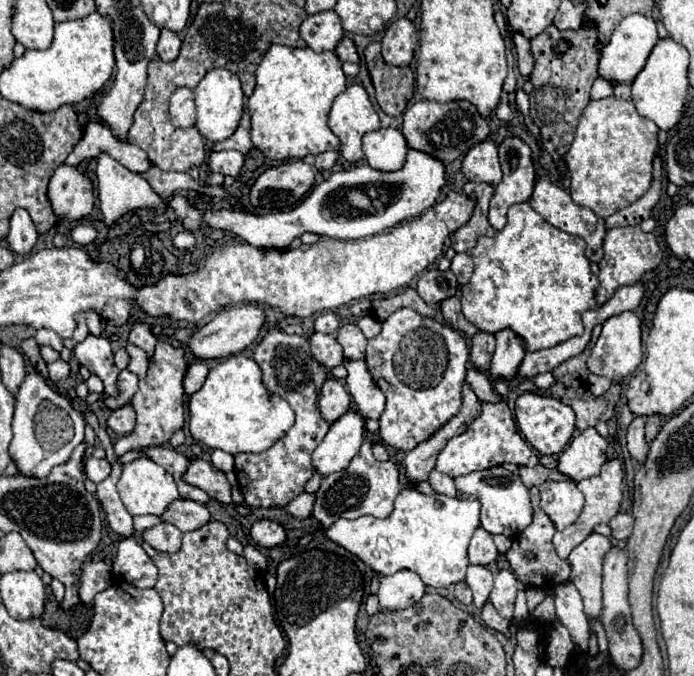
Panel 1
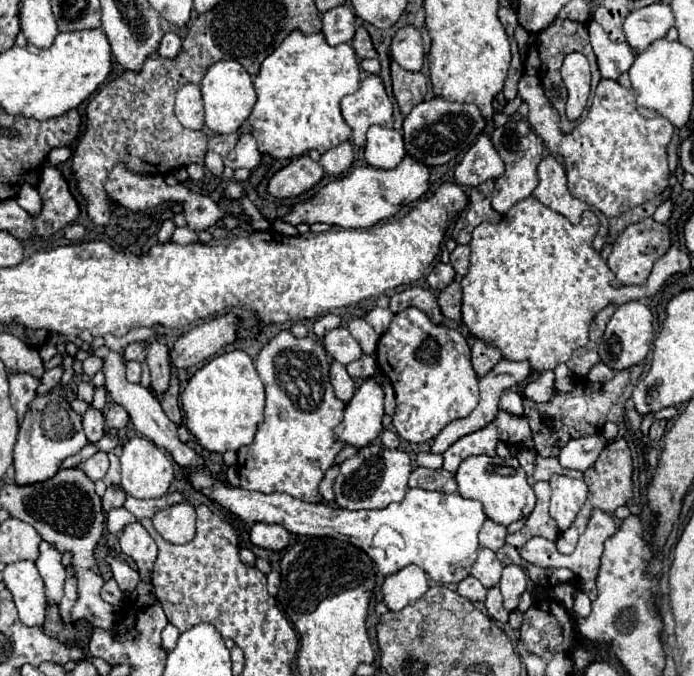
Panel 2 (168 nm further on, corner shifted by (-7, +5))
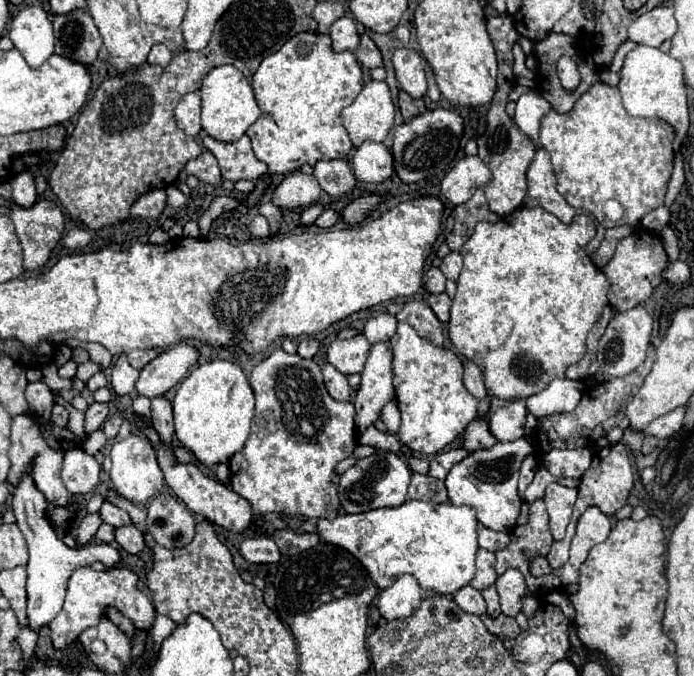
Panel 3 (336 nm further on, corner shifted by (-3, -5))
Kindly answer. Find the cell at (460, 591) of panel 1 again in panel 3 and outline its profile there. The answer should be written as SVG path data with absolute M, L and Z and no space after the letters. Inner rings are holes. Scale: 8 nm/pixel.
M463 586L455 596L453 596L453 600L455 600L455 604L461 608L461 610L465 610L465 612L469 612L469 614L485 614L485 600L483 600L483 596L481 596L481 592L479 590L475 590L473 586Z

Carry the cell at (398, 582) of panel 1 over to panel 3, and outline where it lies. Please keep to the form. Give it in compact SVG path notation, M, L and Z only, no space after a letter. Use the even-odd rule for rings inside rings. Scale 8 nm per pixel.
M409 574L397 578L397 582L379 594L377 608L385 620L397 620L411 616L421 604L421 586Z

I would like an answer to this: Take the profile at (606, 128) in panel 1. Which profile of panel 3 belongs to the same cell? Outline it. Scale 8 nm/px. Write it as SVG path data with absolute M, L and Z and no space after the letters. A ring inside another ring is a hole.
M605 82L593 84L577 100L575 108L569 114L557 114L555 110L549 110L541 120L541 132L539 132L541 148L545 148L551 156L559 194L573 208L577 210L583 208L591 212L605 228L623 224L633 226L651 210L663 204L667 182L673 170L673 150L671 150L673 138L675 130L667 122L655 118L633 118L631 114L627 114L619 90L607 86Z

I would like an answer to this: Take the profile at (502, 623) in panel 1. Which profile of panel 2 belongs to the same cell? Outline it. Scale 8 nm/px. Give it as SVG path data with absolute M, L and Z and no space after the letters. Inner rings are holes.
M493 586L487 594L487 600L485 600L485 606L487 606L487 612L491 614L491 618L499 620L499 622L507 622L509 618L509 612L503 608L503 598L501 598L501 592L497 586Z

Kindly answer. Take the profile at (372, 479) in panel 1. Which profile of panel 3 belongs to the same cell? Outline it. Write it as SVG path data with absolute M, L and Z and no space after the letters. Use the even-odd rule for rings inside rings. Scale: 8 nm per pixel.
M375 452L369 458L357 460L345 474L339 478L339 500L341 508L347 514L361 514L383 506L401 506L407 500L407 488L411 480L411 470L393 452Z

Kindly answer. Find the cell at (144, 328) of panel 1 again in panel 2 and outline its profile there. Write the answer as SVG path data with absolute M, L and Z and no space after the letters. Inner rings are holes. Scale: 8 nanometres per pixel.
M157 340L147 342L147 366L151 370L151 390L153 394L161 396L169 390L171 380L171 362L169 362L169 348L159 344Z

